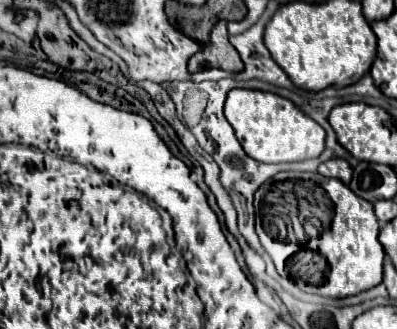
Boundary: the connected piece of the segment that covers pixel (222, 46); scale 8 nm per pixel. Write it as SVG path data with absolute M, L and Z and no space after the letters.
M225 20L217 22L211 32L211 42L191 58L195 68L221 68L227 72L241 72L243 62L237 50L229 44Z

